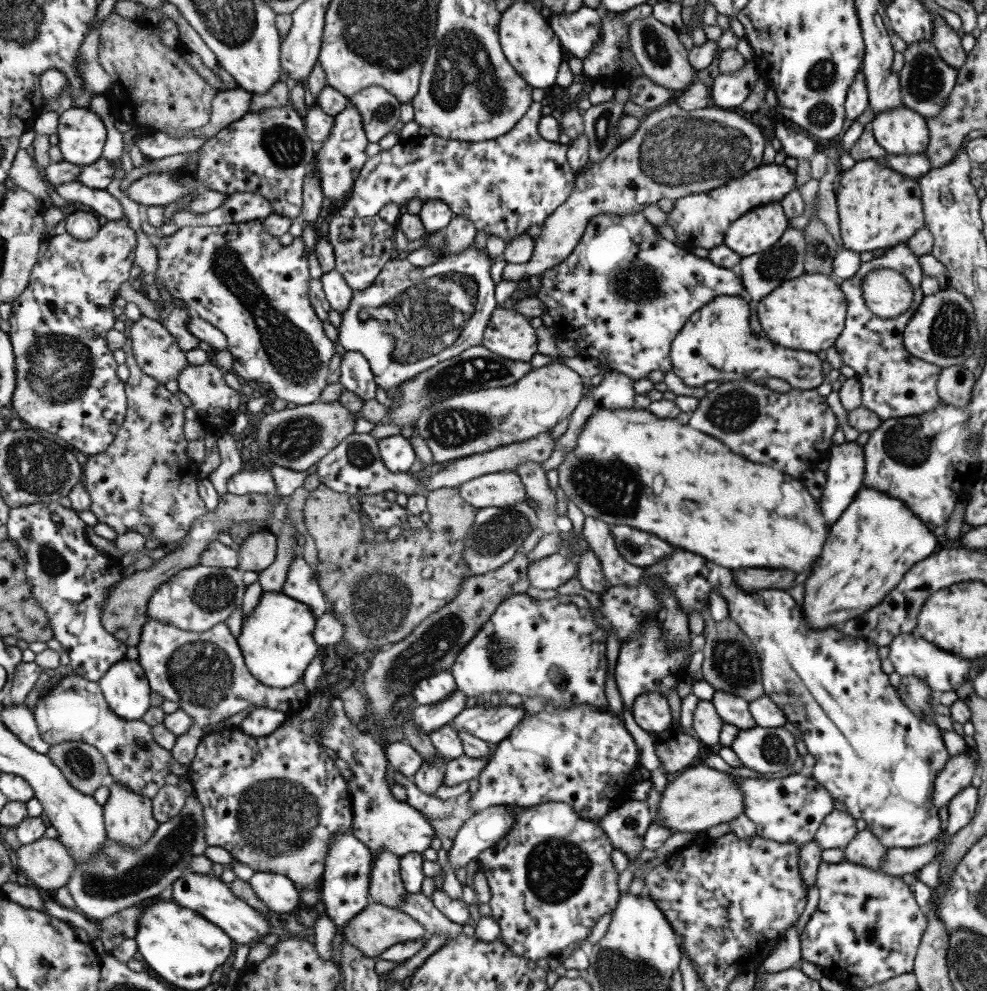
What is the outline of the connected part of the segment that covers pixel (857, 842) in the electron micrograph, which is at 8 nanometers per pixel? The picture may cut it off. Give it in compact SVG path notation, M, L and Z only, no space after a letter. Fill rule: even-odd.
M866 828L856 831L855 836L847 843L843 850L843 861L866 866L873 872L884 873L880 862L888 848L883 846L879 839Z

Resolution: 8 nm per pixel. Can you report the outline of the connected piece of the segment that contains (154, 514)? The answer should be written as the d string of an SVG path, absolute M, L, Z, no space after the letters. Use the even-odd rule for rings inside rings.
M129 338L123 348L125 364L130 368L130 379L126 382L129 409L126 422L119 430L118 438L109 450L97 456L88 456L84 465L84 484L91 496L90 510L96 515L98 522L112 527L117 535L138 532L145 539L156 537L162 547L169 548L189 532L191 525L199 516L206 513L203 501L197 494L197 474L185 474L189 458L185 456L183 438L183 408L171 392L163 388L151 375L147 375L135 362L134 343Z

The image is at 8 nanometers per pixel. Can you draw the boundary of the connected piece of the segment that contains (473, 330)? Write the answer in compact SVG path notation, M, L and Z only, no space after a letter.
M469 245L465 250L455 254L443 254L440 259L437 258L434 263L425 267L415 267L414 265L411 265L407 259L399 259L394 256L381 267L381 270L377 273L372 285L369 285L362 291L352 291L351 300L349 301L343 316L341 316L341 321L337 329L337 340L339 341L341 348L347 352L361 353L363 358L367 361L370 371L373 373L374 383L384 391L388 391L395 386L401 385L403 382L415 378L424 370L431 369L432 366L438 362L443 362L448 358L458 356L459 353L462 353L463 350L470 346L481 345L485 325L488 323L493 309L497 306L495 299L493 299L493 287L496 283L489 277L489 266L491 266L491 259L487 255L487 251L485 249L475 249L473 245Z

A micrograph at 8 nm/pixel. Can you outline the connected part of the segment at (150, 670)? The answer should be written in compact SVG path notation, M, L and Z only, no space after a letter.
M147 618L142 626L141 640L135 648L138 652L136 661L144 670L150 691L175 702L179 709L191 717L191 726L176 736L168 750L177 764L188 765L192 761L203 735L203 726L223 721L250 706L289 714L305 706L312 696L305 690L302 678L285 688L265 686L255 680L246 669L236 638L229 633L225 623L213 625L203 632L191 632Z

